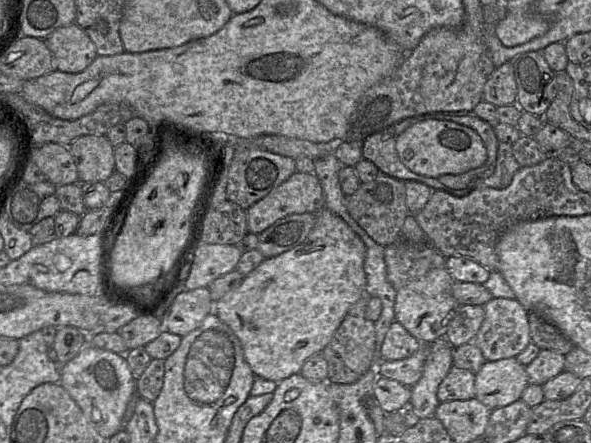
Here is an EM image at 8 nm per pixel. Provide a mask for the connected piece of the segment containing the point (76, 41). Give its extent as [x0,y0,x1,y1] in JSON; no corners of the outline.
[44,23,97,73]

